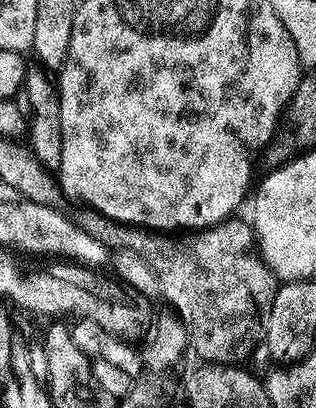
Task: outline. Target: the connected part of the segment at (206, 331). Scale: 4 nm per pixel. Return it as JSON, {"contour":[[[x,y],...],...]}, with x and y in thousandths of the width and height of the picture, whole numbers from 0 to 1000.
{"contour":[[[285,529],[266,561],[323,603],[443,618],[494,657],[513,730],[551,748],[598,855],[617,858],[642,890],[737,897],[775,890],[775,877],[839,831],[861,735],[873,735],[886,699],[886,684],[829,632],[801,551],[753,532],[731,529],[630,576],[604,613],[547,613],[497,593],[484,576],[377,559],[316,529]]]}

